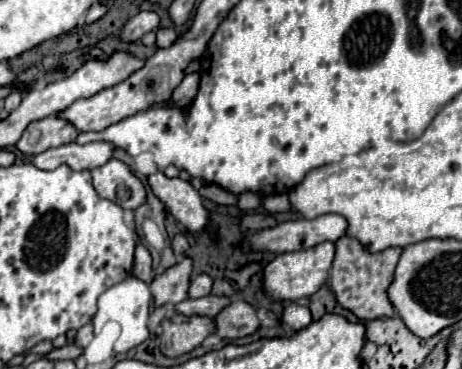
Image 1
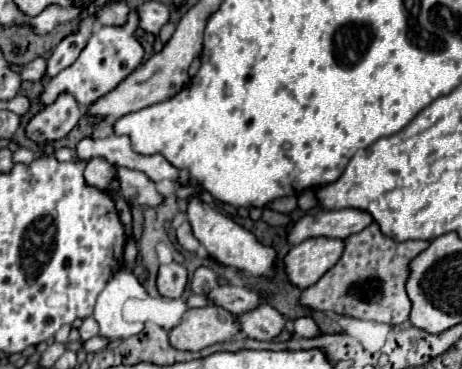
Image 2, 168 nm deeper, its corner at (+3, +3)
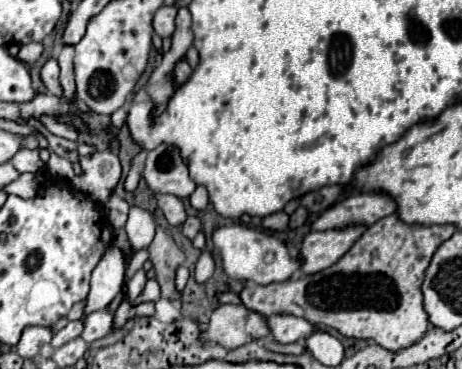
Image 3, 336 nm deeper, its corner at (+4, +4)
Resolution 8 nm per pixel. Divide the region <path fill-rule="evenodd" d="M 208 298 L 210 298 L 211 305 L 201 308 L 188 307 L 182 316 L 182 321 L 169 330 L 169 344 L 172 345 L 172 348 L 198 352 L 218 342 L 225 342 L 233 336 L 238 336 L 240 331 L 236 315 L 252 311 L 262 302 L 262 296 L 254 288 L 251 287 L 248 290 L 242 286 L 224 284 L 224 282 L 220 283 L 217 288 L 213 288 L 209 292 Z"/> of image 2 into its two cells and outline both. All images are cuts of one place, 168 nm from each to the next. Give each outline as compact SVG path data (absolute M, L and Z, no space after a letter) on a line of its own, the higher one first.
M220 283L217 288L213 288L208 294L211 305L220 306L234 315L252 311L259 307L262 296L254 288L242 288L242 286L232 286L232 284Z
M220 306L190 308L182 321L169 330L169 344L181 351L198 352L240 334L236 315Z

